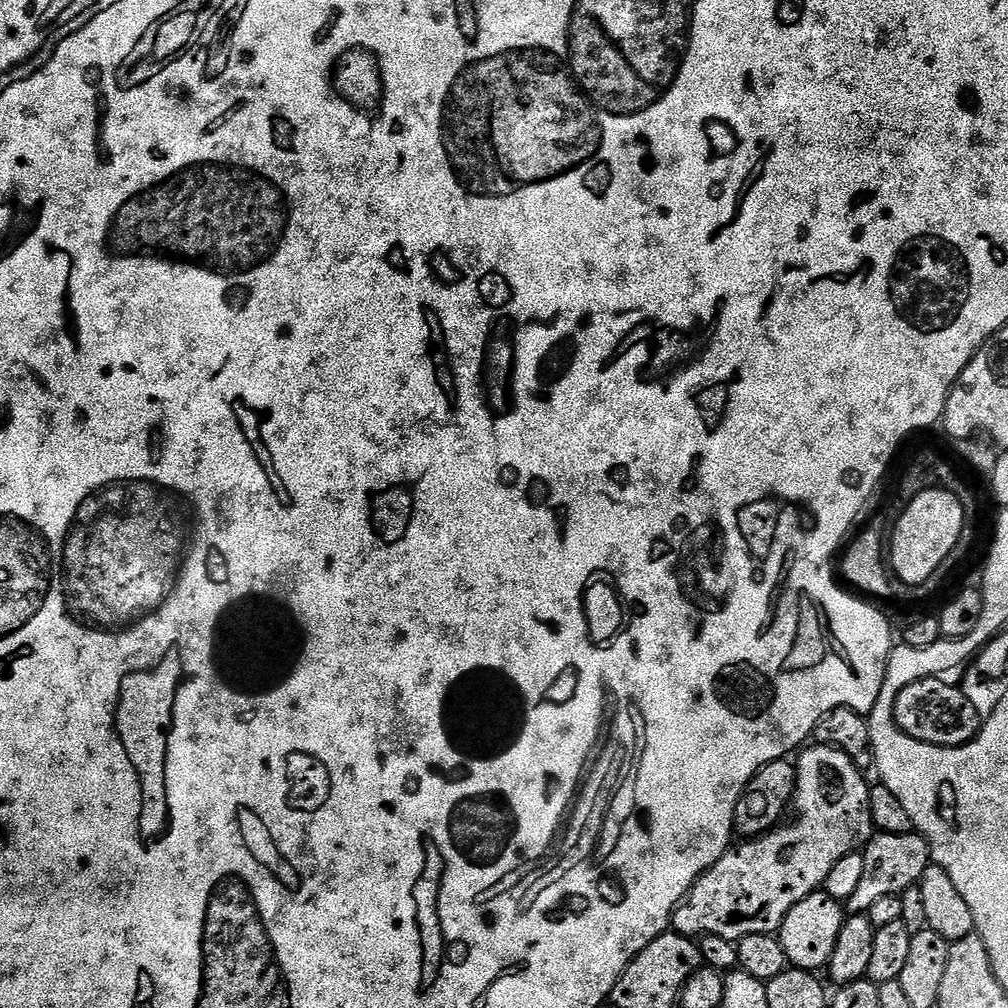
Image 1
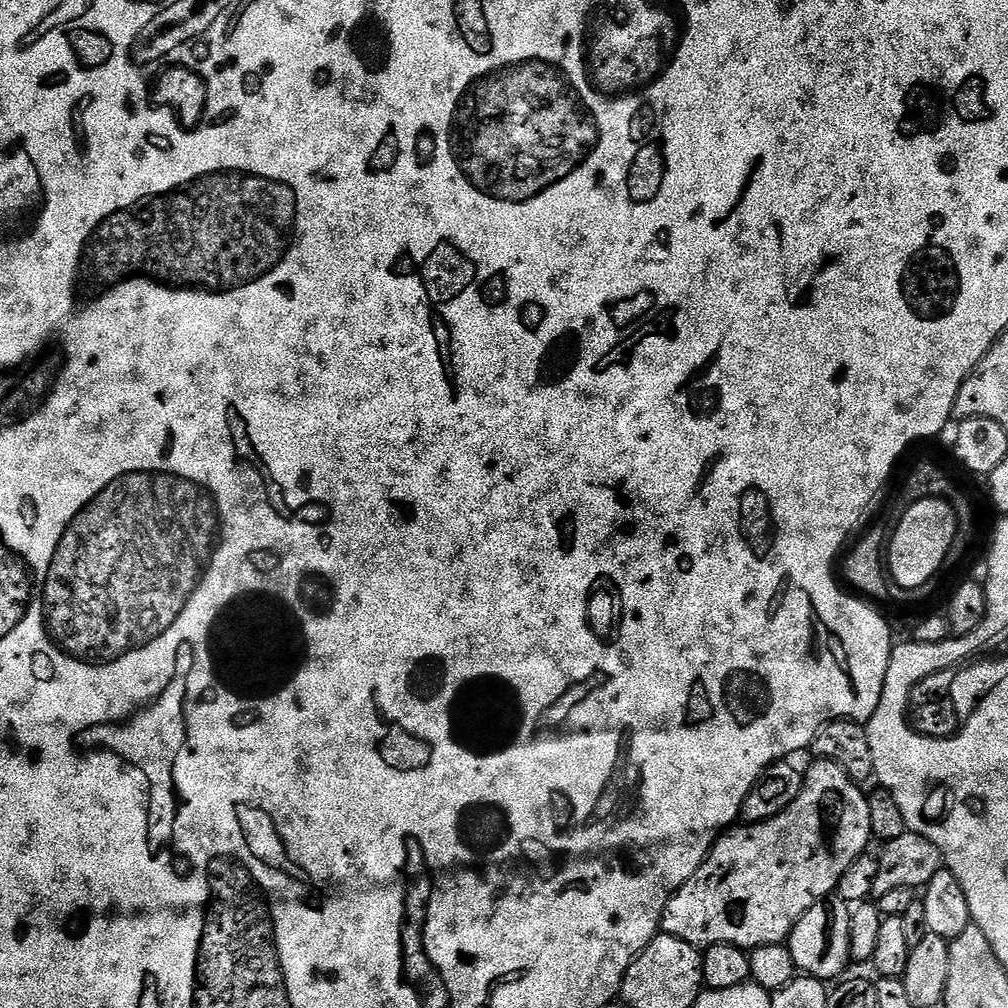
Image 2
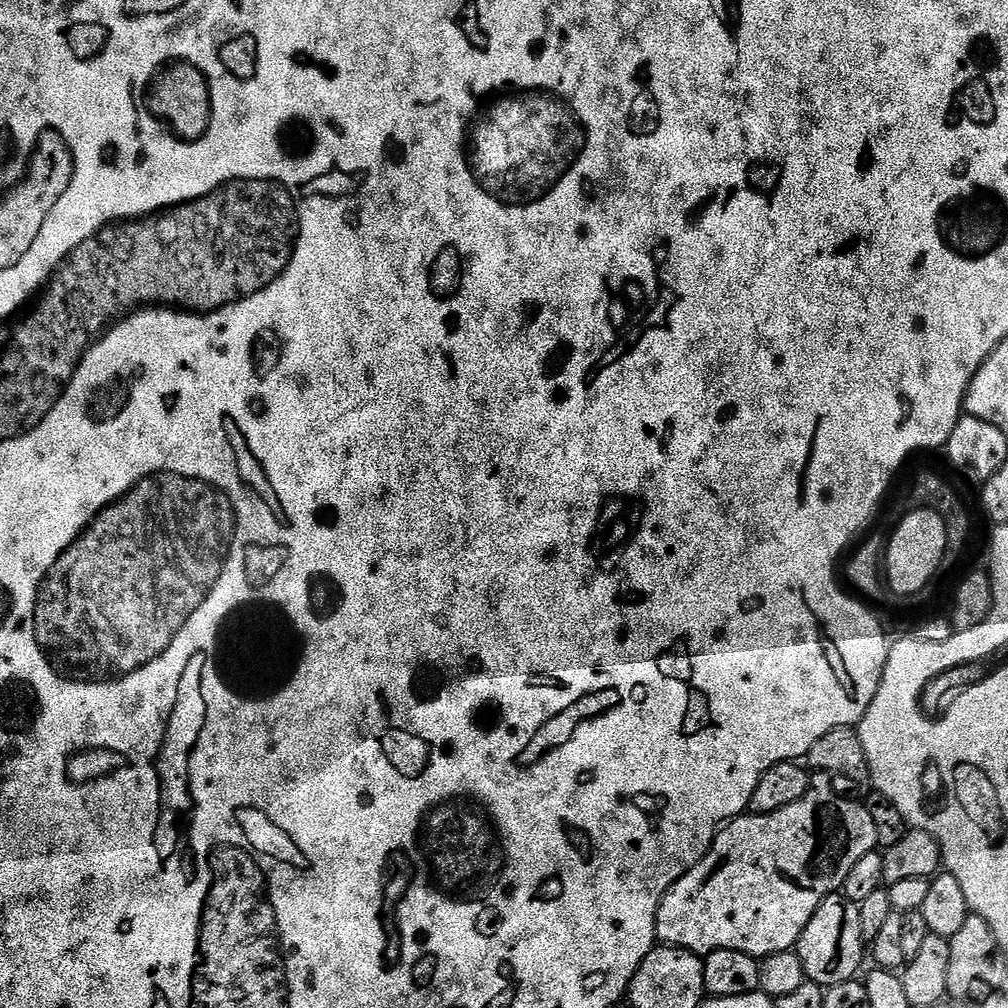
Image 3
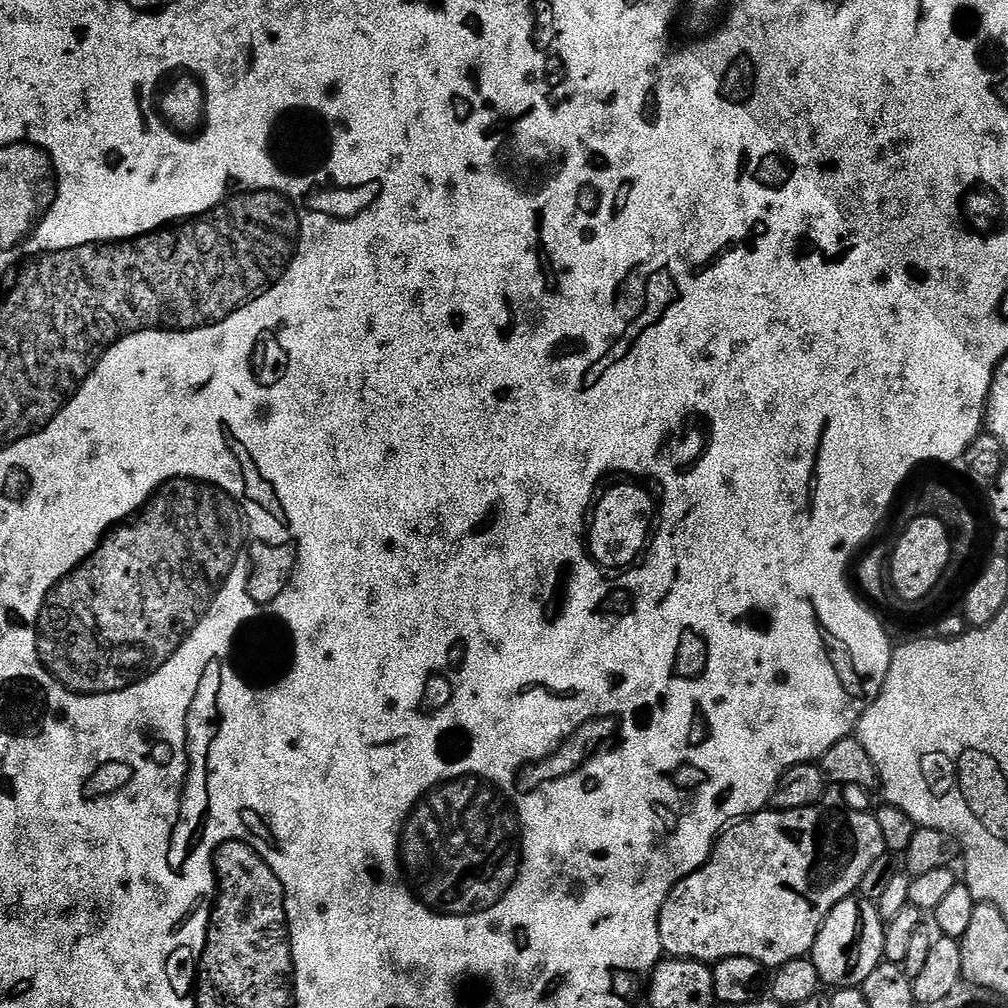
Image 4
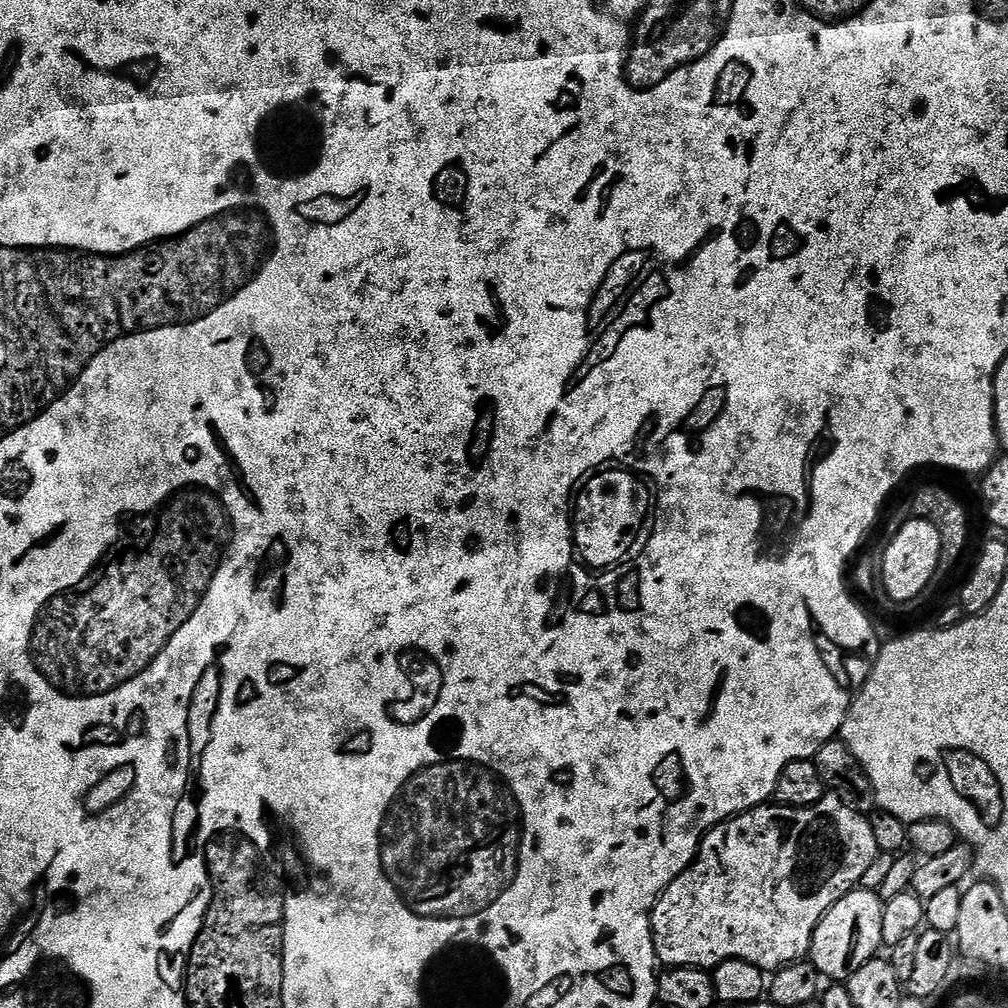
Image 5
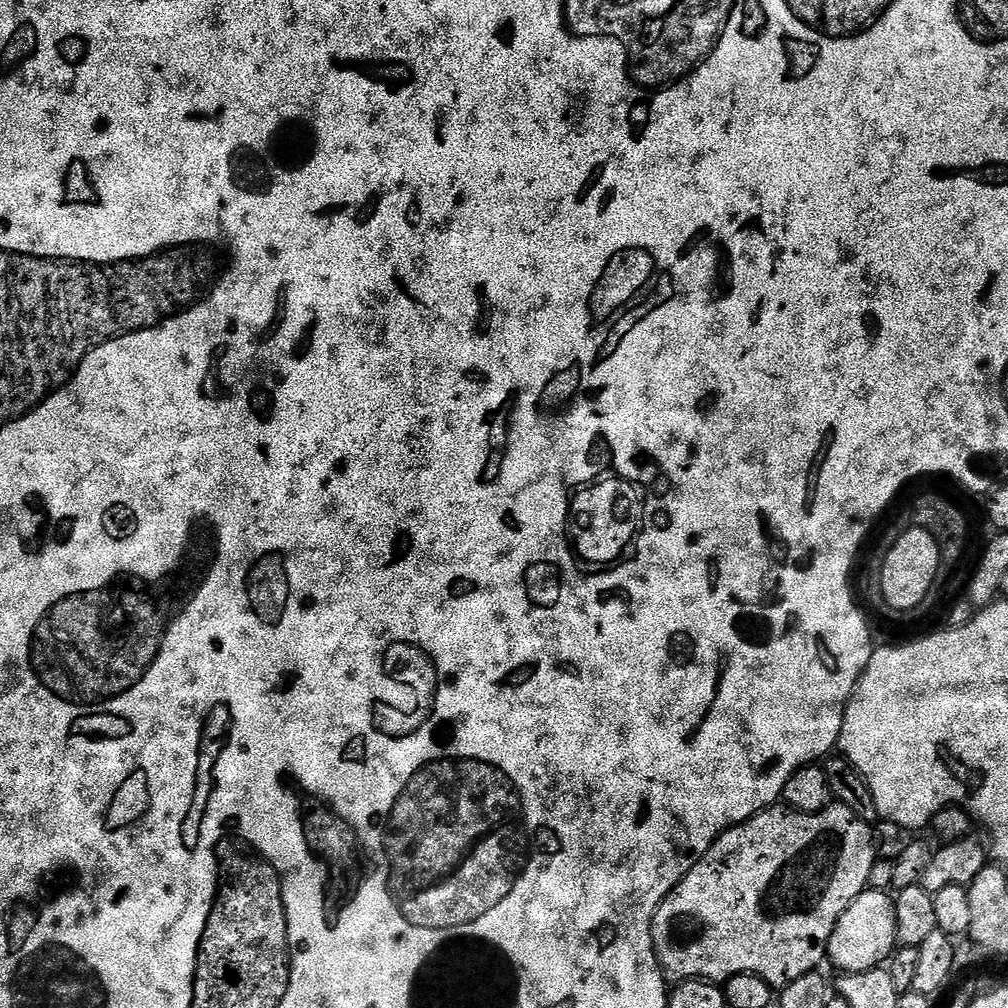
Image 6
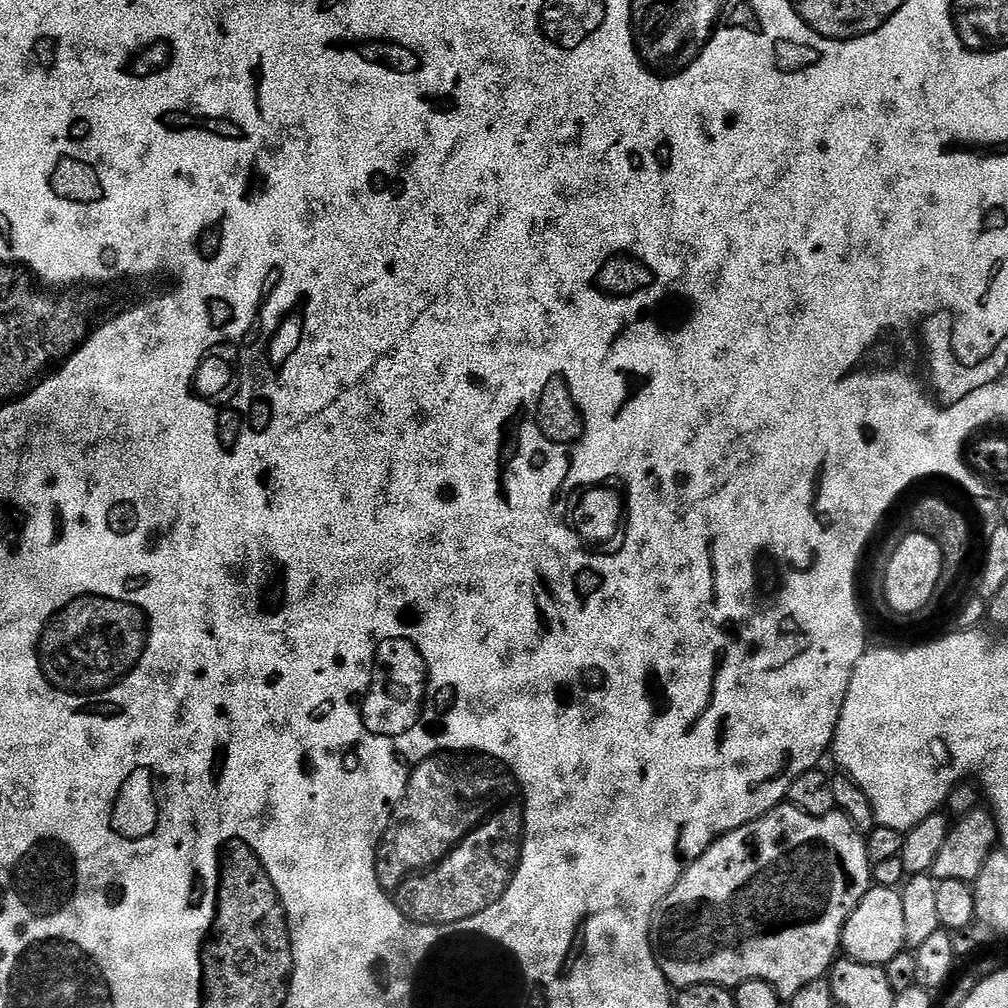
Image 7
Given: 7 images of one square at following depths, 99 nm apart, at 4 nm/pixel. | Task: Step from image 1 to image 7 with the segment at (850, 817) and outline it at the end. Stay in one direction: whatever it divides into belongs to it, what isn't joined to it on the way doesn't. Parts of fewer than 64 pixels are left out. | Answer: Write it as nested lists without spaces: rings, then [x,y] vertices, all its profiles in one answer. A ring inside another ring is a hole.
[[[785,802],[777,808],[771,808],[764,816],[751,820],[746,826],[742,826],[733,832],[727,832],[720,836],[706,849],[706,851],[685,868],[682,878],[670,890],[670,894],[656,908],[652,916],[650,926],[650,942],[652,953],[656,959],[656,965],[660,967],[660,973],[673,989],[689,988],[699,984],[713,984],[723,988],[736,989],[742,982],[761,980],[769,988],[773,988],[781,998],[790,998],[802,990],[802,986],[810,986],[810,982],[822,980],[827,977],[828,970],[838,958],[842,945],[840,939],[844,933],[846,922],[850,914],[862,902],[862,898],[873,887],[872,878],[873,863],[868,857],[868,842],[865,833],[858,831],[850,822],[846,813],[839,810],[826,814],[825,816],[811,816],[802,814],[802,810],[793,808]]]

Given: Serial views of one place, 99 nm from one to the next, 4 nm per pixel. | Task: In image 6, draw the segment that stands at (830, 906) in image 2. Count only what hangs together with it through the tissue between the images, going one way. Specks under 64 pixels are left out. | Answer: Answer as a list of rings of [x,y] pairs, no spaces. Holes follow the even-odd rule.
[[[865,890],[861,896],[854,898],[850,906],[838,918],[834,930],[830,934],[828,943],[827,959],[832,960],[836,968],[840,968],[841,973],[845,972],[865,972],[871,968],[881,967],[891,957],[896,943],[896,906],[893,897],[884,890]]]

